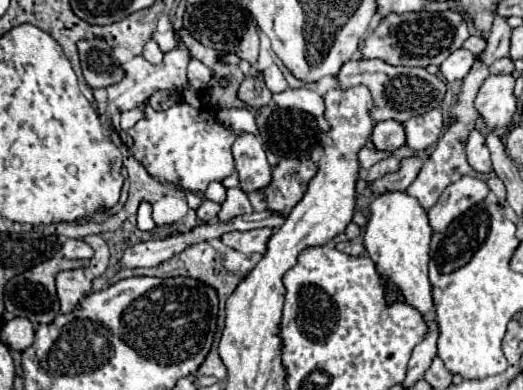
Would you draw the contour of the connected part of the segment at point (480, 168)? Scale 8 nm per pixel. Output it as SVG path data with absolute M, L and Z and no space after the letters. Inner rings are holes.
M472 130L470 136L468 136L466 156L468 156L468 164L476 172L490 172L492 170L492 162L490 162L490 152L488 152L486 140L478 130Z

